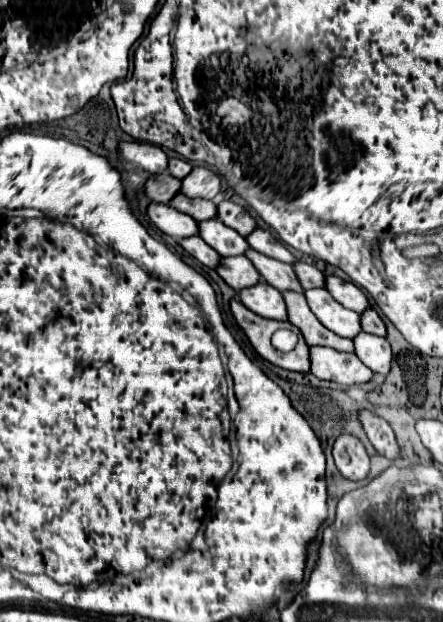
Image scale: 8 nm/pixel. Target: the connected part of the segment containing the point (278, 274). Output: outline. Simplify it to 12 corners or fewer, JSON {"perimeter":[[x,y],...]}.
{"perimeter":[[254,249],[244,255],[266,283],[278,291],[302,291],[292,265],[264,257]]}

